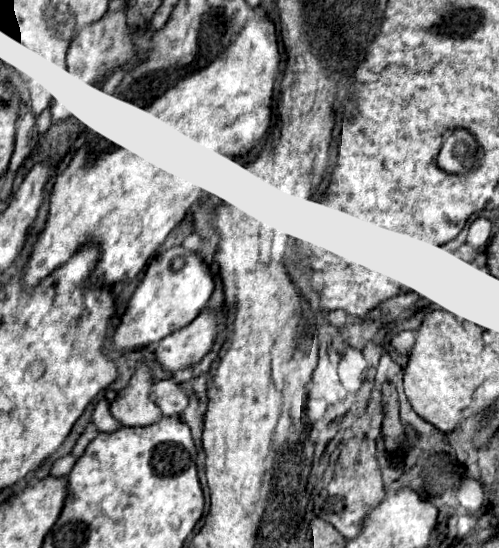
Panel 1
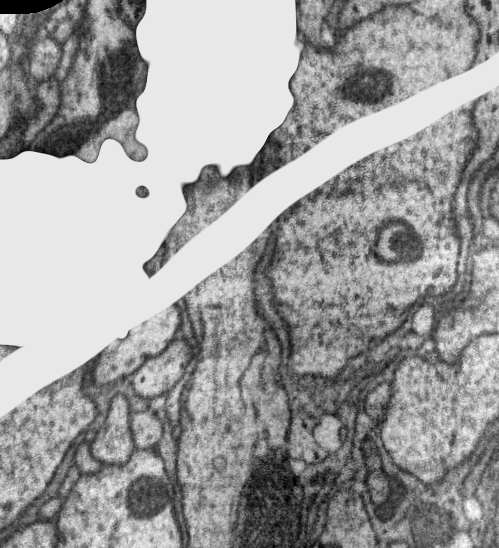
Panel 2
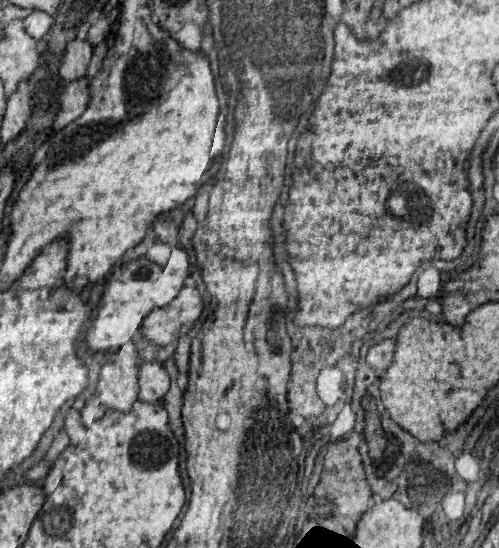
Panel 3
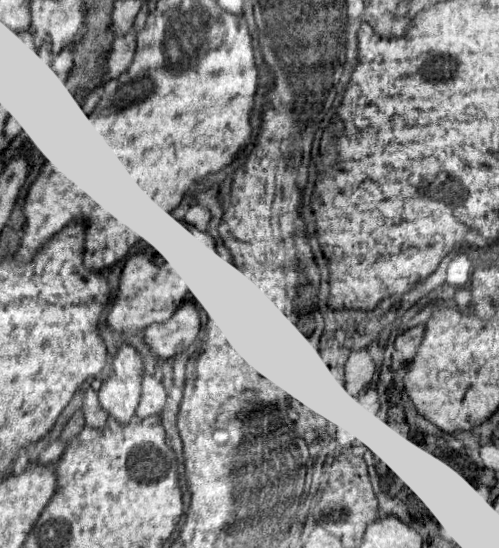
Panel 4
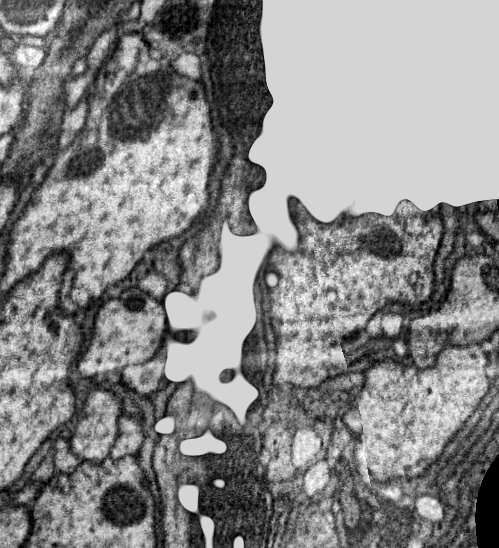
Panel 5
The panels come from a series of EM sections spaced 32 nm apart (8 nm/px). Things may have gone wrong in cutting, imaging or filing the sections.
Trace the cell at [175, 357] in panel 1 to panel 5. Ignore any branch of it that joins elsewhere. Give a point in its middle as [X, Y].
[145, 379]

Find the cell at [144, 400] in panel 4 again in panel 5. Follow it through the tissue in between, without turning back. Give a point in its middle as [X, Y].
[131, 435]

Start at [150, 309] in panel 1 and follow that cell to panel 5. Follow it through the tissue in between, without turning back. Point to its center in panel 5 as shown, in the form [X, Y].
[129, 329]

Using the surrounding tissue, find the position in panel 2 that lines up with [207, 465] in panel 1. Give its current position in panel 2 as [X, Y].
[181, 498]

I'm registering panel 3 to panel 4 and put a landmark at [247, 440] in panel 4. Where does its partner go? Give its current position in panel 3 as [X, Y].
[246, 429]

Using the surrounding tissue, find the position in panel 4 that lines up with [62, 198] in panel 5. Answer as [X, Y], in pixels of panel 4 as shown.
[115, 124]

